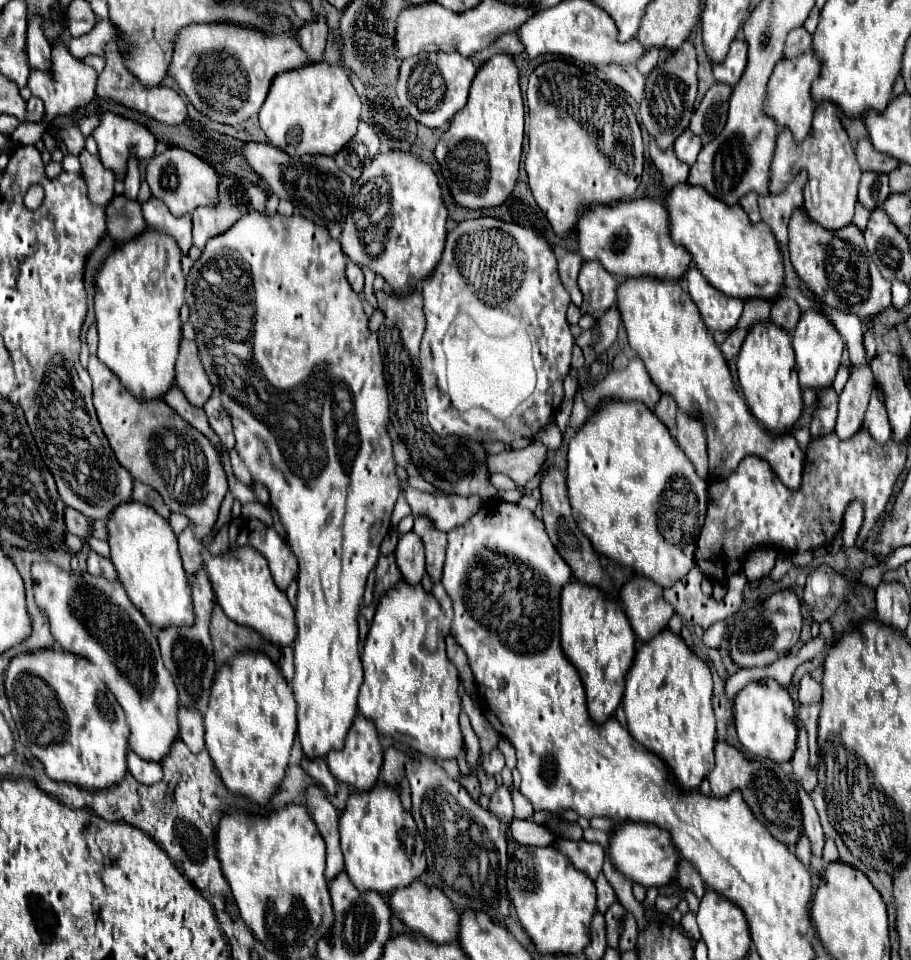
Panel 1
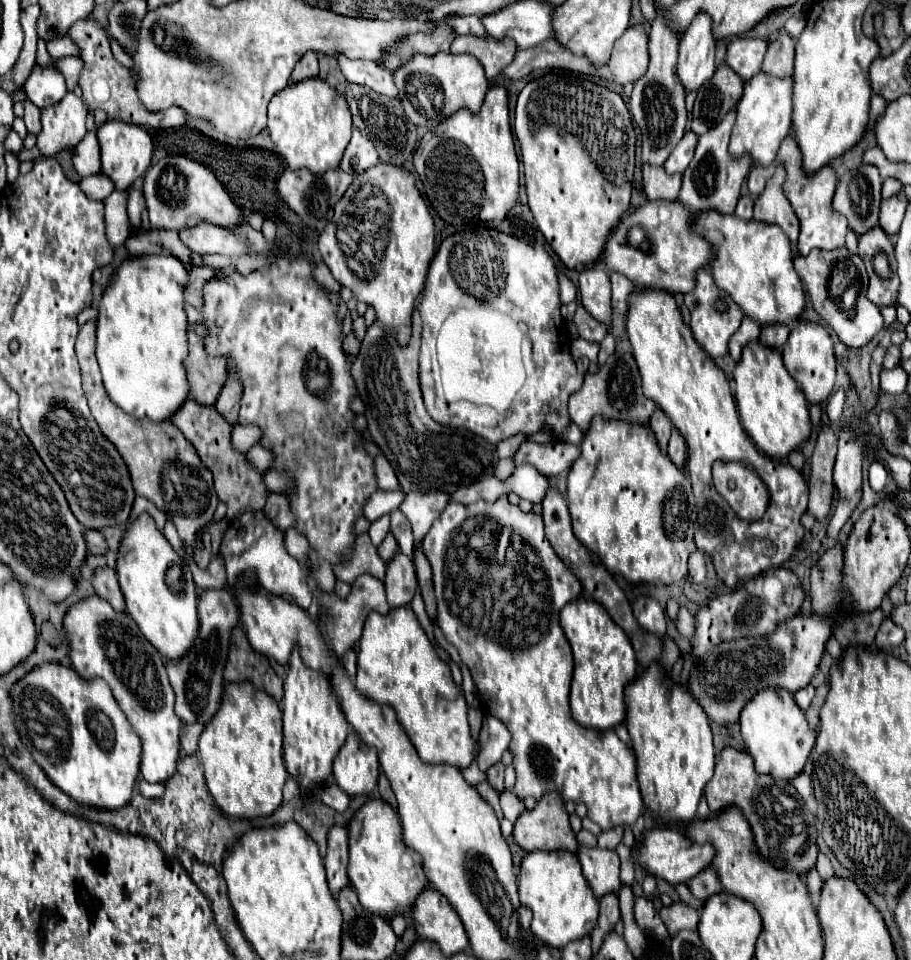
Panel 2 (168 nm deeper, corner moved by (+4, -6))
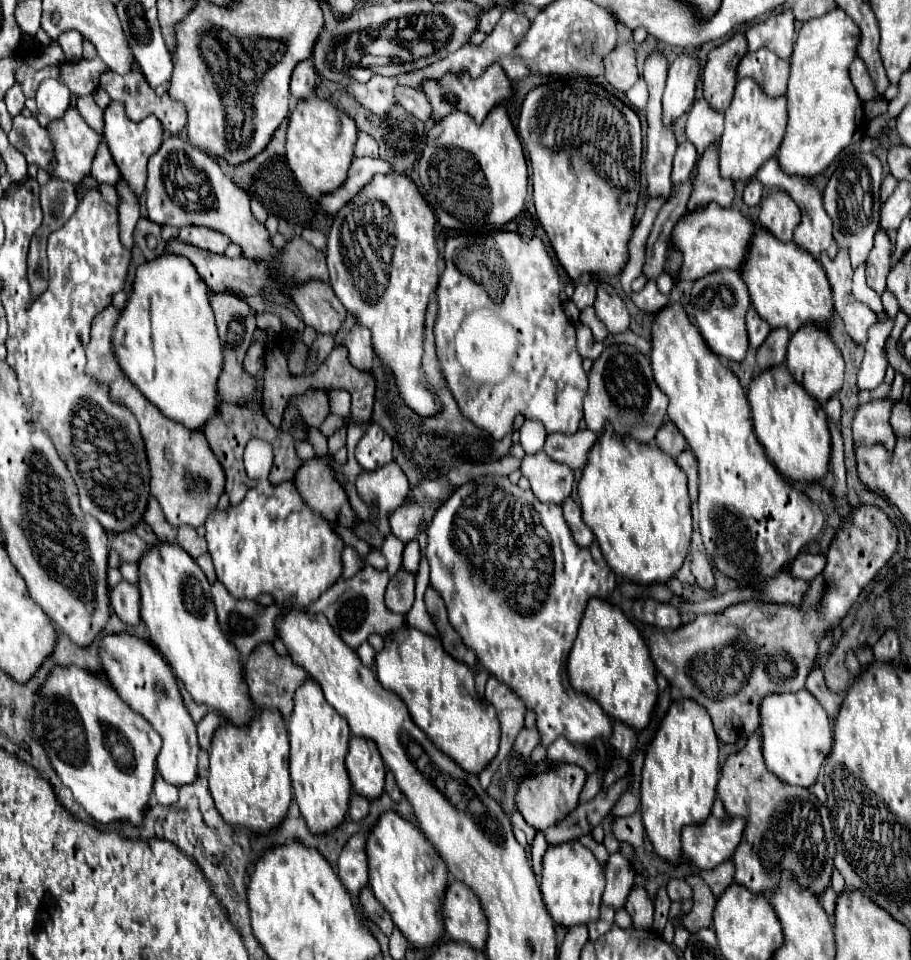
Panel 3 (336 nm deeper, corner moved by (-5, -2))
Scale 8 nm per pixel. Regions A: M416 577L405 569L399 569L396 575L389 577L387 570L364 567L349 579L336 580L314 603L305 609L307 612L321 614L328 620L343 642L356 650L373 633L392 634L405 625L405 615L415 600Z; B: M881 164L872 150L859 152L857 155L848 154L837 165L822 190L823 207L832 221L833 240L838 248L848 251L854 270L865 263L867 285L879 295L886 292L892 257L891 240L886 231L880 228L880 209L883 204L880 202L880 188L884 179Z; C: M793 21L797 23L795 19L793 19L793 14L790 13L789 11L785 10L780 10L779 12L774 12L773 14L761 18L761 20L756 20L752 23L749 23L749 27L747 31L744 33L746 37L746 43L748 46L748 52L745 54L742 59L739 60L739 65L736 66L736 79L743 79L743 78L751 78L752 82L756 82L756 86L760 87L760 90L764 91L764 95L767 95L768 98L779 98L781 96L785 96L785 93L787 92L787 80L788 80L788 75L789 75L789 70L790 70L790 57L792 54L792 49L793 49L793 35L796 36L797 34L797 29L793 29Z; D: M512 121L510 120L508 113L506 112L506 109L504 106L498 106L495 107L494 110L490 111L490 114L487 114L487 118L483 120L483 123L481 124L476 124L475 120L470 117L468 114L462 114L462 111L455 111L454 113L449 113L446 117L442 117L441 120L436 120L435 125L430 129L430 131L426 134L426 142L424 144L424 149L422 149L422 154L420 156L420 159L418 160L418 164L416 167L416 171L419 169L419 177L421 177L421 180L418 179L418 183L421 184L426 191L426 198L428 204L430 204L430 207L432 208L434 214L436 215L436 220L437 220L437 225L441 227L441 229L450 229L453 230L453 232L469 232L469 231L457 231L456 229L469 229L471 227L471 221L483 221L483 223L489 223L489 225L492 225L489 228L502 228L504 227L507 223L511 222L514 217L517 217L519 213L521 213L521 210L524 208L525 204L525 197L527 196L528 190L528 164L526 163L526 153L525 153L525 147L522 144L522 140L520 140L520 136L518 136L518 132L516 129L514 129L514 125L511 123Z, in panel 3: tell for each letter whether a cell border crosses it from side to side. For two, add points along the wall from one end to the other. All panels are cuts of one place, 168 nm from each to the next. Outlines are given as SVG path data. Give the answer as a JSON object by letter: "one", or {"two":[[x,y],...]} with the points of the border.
{"A":{"two":[[389,577],[383,596],[384,605],[389,610],[404,616]]},"B":{"two":[[880,228],[873,235],[873,244],[866,256],[865,263]]},"C":{"two":[[748,52],[761,47],[767,47],[780,58],[789,60]]},"D":"one"}

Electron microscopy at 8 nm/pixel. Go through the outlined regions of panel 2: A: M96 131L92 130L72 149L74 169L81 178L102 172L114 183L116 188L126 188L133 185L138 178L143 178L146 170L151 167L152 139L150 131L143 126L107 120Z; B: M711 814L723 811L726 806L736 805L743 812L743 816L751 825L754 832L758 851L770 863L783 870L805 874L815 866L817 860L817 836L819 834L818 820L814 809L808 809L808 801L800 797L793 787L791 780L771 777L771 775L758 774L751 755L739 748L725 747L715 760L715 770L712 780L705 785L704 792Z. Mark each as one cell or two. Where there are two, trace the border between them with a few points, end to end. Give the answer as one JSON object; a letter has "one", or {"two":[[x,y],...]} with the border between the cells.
{"A":{"two":[[95,131],[98,151],[101,171]]},"B":"one"}

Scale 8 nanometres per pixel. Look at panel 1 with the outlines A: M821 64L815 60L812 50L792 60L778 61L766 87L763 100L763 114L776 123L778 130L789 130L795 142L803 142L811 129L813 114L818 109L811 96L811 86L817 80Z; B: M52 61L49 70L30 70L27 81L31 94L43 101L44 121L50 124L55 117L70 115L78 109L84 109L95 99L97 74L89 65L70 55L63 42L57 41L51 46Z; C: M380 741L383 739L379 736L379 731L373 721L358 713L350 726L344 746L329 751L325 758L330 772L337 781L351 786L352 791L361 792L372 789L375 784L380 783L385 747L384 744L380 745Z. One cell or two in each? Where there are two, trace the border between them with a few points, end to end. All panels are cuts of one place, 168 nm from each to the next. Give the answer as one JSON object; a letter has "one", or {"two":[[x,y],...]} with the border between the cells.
{"A":"one","B":"one","C":"one"}

